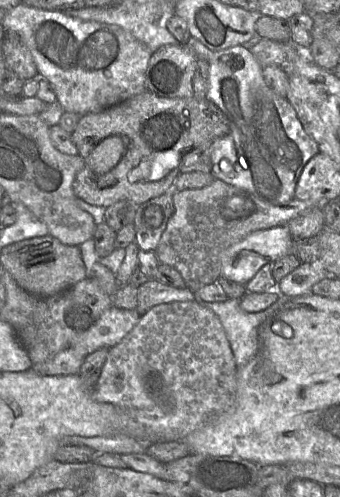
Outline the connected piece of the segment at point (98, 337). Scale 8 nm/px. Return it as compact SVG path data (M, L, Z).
M111 306L82 334L88 353L101 348L112 348L135 327L141 315L136 309L127 310Z

